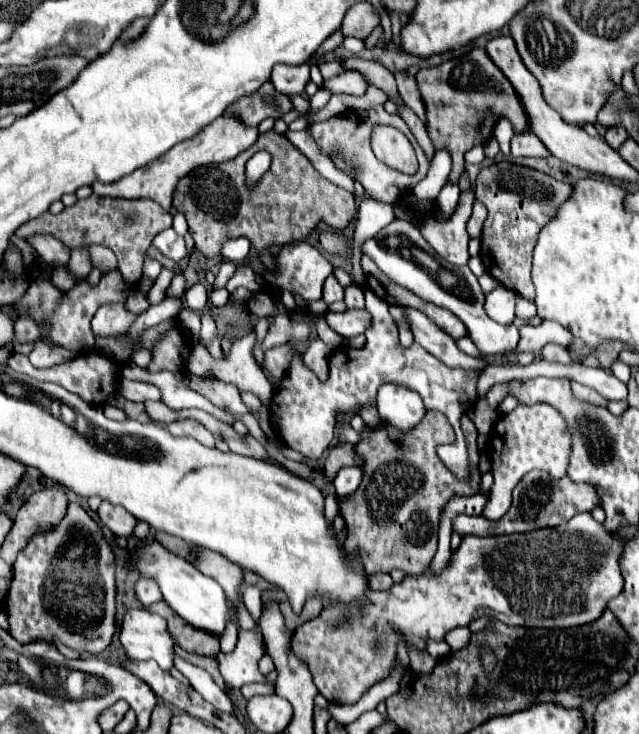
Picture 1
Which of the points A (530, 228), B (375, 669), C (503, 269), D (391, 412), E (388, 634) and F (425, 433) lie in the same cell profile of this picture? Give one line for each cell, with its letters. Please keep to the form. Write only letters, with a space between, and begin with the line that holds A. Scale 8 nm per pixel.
A C
B E
D
F

